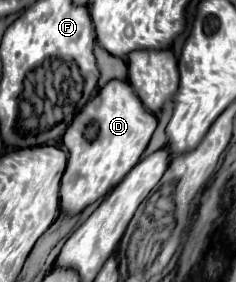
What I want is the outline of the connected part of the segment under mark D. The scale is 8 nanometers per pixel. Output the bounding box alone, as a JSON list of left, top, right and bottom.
[60,80,156,216]

